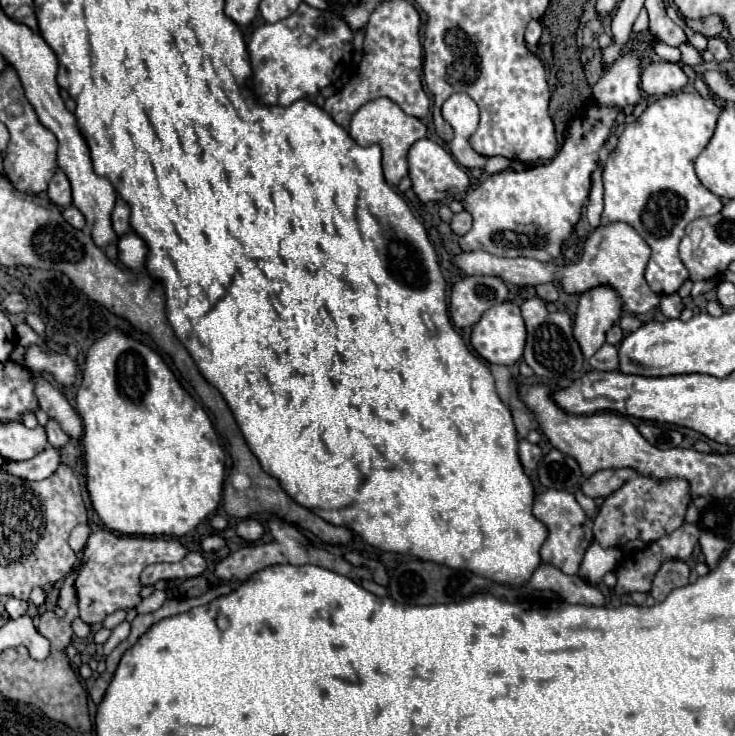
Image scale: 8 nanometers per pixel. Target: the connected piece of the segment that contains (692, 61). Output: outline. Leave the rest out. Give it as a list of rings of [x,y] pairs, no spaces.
[[[684,43],[684,45],[680,45],[680,51],[682,51],[682,63],[686,63],[686,65],[704,65],[702,55],[692,45]]]

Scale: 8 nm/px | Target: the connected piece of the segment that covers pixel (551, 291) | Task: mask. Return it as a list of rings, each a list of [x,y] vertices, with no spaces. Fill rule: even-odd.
[[[542,283],[542,285],[536,285],[536,293],[542,301],[556,301],[558,299],[558,289],[554,283]]]

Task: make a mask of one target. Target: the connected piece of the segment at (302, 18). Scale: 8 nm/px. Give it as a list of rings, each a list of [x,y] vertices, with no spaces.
[[[300,3],[290,17],[272,25],[266,23],[252,33],[248,43],[252,77],[246,85],[264,105],[288,107],[298,99],[314,97],[320,89],[332,85],[346,71],[346,67],[350,67],[350,41],[352,31],[338,15]]]

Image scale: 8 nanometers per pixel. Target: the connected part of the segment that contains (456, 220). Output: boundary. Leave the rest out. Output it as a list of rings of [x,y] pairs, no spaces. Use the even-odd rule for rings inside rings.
[[[468,211],[456,213],[456,215],[452,217],[452,221],[450,221],[450,227],[452,227],[452,231],[454,231],[456,235],[464,235],[464,233],[470,231],[470,227],[472,227],[472,215],[470,215]]]

